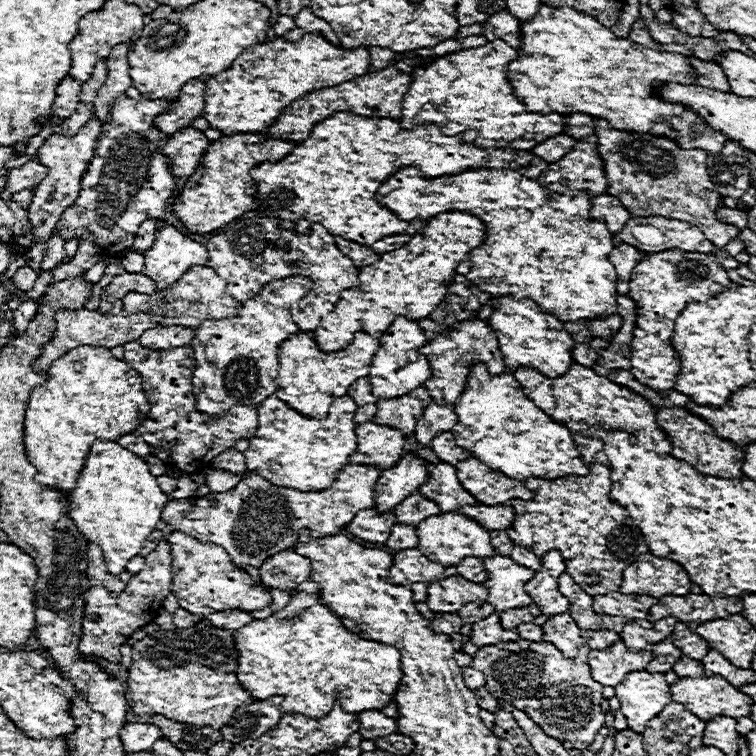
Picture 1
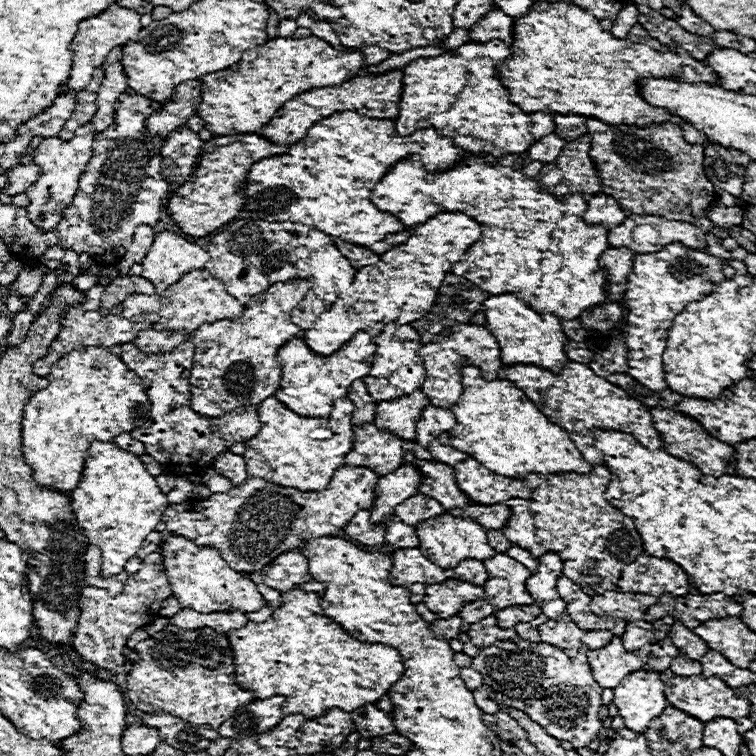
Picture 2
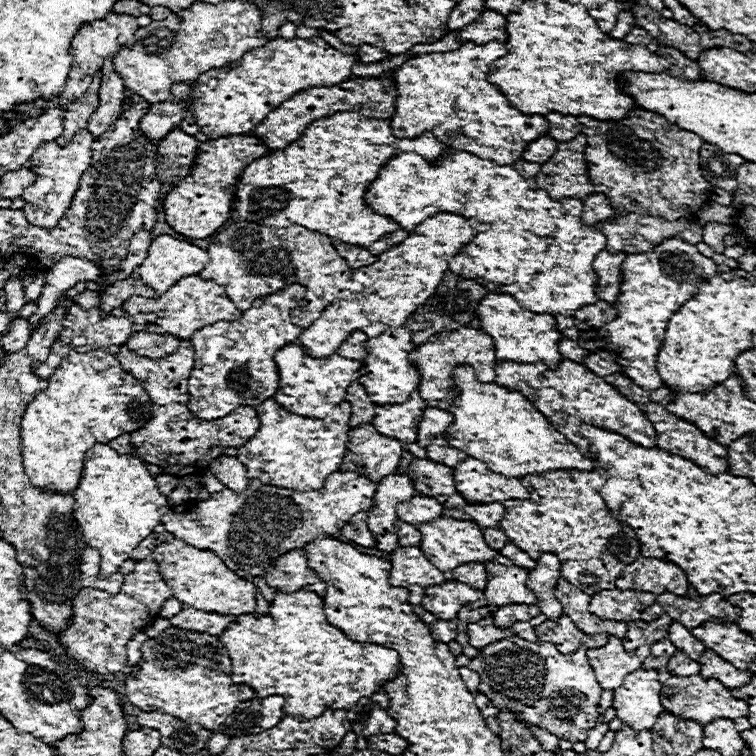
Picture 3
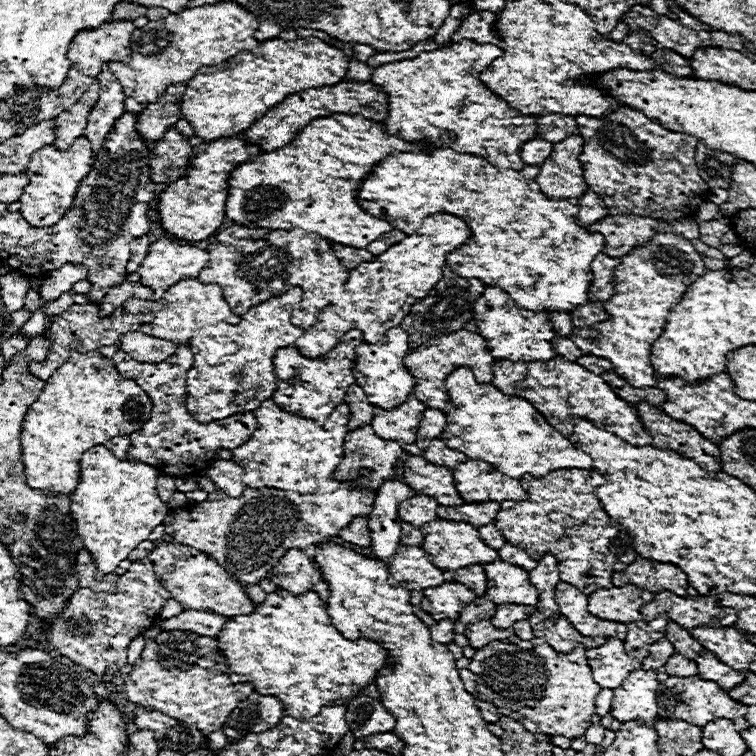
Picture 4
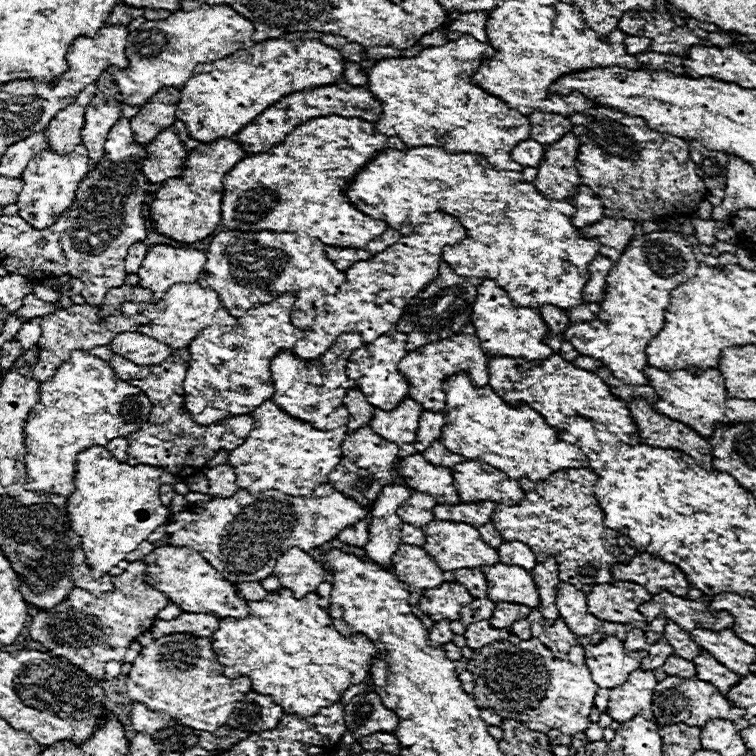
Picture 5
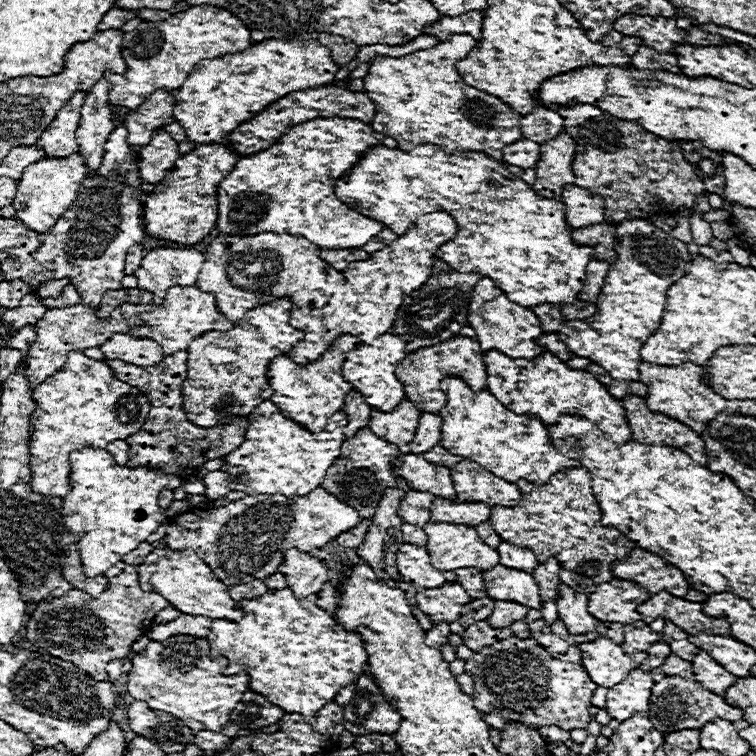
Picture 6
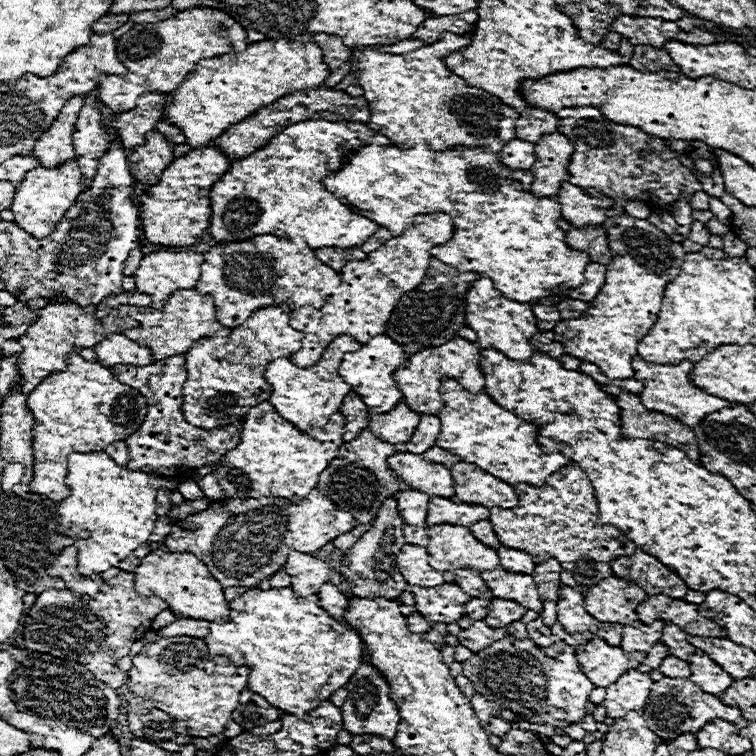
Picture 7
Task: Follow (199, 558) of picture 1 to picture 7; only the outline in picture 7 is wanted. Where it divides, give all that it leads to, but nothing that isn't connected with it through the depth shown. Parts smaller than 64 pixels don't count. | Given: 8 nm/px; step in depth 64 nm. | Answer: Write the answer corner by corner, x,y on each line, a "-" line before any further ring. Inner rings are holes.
154,550
142,558
140,566
134,568
134,574
136,590
140,590
140,594
156,594
158,598
164,598
168,608
180,618
202,618
208,622
230,620
230,606
224,598
224,588
194,554

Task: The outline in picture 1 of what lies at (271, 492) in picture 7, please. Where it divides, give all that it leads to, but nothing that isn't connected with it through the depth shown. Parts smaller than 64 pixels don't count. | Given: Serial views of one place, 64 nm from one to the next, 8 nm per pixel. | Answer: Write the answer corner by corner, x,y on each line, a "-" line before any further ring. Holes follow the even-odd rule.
272,394
272,398
266,398
260,406
258,406
258,430
256,430
256,438
250,438
250,448
244,452
246,456
246,466
248,470
252,470
254,474
266,478
268,482
282,486
282,488
296,488
302,492
318,492
318,490
326,490
330,488
340,470
348,464
348,458
356,452
356,424
354,424
354,413
357,405
348,395
336,398
331,404
328,418
324,420
316,420
304,414
298,414
296,410
292,410
286,402
282,402
280,398
276,398

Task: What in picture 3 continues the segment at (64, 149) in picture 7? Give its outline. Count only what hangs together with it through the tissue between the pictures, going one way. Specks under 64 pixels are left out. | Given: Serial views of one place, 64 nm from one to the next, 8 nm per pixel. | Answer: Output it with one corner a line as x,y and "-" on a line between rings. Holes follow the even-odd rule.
100,72
96,74
96,78
92,80
92,86
76,100
68,106
68,114
66,114
66,120
64,120
64,130
62,130
62,136
56,138
56,142
60,146
66,146
68,140
72,140
72,136
78,132
78,130
84,130
86,124
88,124
88,118
92,116
92,112
96,110
96,102
98,102
98,88
100,88

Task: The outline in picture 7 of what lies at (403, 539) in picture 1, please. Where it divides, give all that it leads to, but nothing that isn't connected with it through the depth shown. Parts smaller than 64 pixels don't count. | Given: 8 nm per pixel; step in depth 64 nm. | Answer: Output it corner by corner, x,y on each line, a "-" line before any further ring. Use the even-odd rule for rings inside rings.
404,524
404,526
402,526
402,532
404,532
404,538
406,538
406,542
408,542
408,544
428,546
428,534
426,534
426,530
424,530
424,528

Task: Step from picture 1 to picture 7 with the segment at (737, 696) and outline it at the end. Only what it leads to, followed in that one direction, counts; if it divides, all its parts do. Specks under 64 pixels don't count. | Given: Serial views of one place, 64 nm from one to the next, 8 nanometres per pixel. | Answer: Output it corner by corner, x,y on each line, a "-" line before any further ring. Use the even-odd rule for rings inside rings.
664,676
662,680
652,684
650,696
648,696
648,706
642,714
642,718
648,722
648,728
664,740
676,738
676,734
686,734
686,732
698,732
706,722
714,718
722,718
728,722
736,722
742,718
742,712
738,708
726,706
720,702
720,698
704,692
698,684
690,682
688,678
668,678

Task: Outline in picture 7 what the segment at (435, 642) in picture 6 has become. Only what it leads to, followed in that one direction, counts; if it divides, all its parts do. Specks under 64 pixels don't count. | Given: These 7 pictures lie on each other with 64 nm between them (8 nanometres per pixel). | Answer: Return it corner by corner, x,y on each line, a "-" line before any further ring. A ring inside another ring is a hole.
440,624
440,626
432,626
432,630
430,632
426,632
424,634
424,638
428,638
428,642
432,642
432,644
444,644
444,638
446,638
446,634
448,634
448,628
444,626
444,624

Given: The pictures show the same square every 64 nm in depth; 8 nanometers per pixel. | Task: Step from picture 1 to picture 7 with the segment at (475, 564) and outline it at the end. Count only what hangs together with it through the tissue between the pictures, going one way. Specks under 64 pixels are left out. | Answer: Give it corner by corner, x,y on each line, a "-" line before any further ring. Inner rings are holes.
460,568
454,570
454,584
458,584
468,596
472,598
492,598
486,582
480,578
480,572
474,568

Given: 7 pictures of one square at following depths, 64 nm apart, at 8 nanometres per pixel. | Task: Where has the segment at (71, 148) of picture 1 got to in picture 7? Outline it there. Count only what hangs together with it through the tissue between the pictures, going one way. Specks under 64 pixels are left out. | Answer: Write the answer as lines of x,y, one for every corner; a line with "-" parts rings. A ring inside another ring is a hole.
76,158
56,166
56,168
44,168
38,166
34,170
28,170
28,174
24,176
24,182
20,182
20,186
16,188
14,200
12,200
12,212
14,212
14,222
22,228
28,230
28,234
32,234
34,238
46,238
48,234
52,234
52,230
56,228
56,222
60,222
60,218
66,214
66,210
72,206
72,202
76,202
82,186
84,186
84,176
82,170
76,162

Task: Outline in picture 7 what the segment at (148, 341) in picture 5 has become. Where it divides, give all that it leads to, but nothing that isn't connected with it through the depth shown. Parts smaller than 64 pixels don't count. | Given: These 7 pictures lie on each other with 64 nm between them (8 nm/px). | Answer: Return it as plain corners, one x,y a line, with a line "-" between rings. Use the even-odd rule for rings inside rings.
108,334
100,344
94,346
98,362
112,368
116,362
128,362
136,366
148,366
154,362
152,350
126,338
124,334

